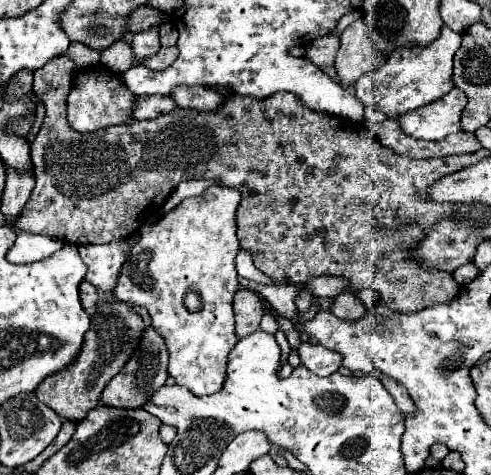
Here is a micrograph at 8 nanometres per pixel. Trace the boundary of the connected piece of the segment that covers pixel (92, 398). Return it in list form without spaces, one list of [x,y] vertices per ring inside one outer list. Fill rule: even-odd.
[[[102,300],[98,304],[96,314],[92,316],[92,326],[86,332],[80,358],[70,368],[56,372],[54,376],[48,376],[36,388],[36,398],[44,402],[48,408],[52,408],[60,418],[80,422],[86,416],[86,412],[90,412],[90,408],[98,406],[104,386],[112,380],[114,374],[122,370],[128,356],[134,352],[144,326],[144,320],[124,302]]]

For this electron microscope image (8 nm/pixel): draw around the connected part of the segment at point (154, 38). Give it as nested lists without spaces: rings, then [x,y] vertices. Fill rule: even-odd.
[[[138,32],[138,34],[134,34],[130,46],[132,46],[134,56],[138,60],[144,60],[160,50],[160,36],[158,36],[158,32]]]

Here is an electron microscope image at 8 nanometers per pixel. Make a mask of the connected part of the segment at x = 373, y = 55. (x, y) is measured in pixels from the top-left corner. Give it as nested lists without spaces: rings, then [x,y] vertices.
[[[360,18],[340,34],[340,48],[334,58],[334,68],[342,88],[350,88],[370,70],[380,66],[380,54],[366,36],[366,20]]]

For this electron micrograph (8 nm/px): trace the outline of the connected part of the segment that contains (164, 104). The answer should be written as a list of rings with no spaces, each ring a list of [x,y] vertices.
[[[136,96],[132,116],[138,120],[150,120],[160,114],[172,112],[176,104],[168,96]]]

